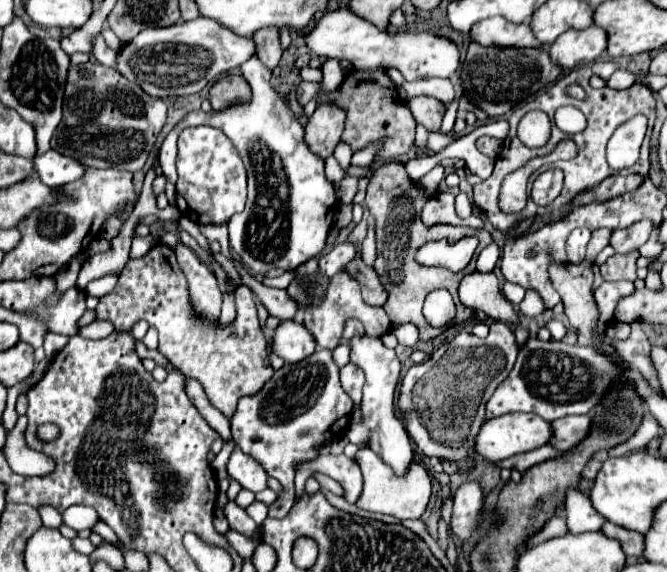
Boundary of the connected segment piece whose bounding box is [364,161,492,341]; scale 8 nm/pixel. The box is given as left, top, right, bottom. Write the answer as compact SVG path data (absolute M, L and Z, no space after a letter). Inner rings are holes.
M390 161L390 163L384 163L380 169L376 169L374 175L370 177L366 201L364 201L366 209L376 219L378 253L376 253L376 261L374 261L374 271L378 273L384 289L388 293L388 301L384 303L384 311L388 313L388 317L394 325L414 323L420 329L422 341L432 341L436 335L442 333L442 329L430 327L422 315L422 303L430 291L448 289L452 293L458 315L456 315L456 319L451 321L450 325L460 325L460 323L468 321L472 317L472 311L468 307L464 307L458 297L458 283L460 283L464 273L440 273L434 267L424 267L416 261L416 251L424 243L428 243L430 239L440 239L440 237L474 235L480 239L478 251L492 243L490 233L484 229L478 231L472 227L458 227L458 225L432 225L432 227L424 225L420 219L420 211L428 203L428 199L430 197L424 193L424 189L420 185L416 185L414 179L410 179L410 175L404 169L404 163Z

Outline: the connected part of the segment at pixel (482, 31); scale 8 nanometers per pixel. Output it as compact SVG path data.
M490 17L476 23L470 31L472 39L480 45L498 45L498 47L532 47L542 49L544 45L534 37L530 25L510 23L504 17Z

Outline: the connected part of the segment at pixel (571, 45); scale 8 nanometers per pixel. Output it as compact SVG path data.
M592 25L588 29L570 29L562 33L548 49L550 59L558 63L560 67L576 67L578 63L594 63L596 59L602 57L608 45L608 33Z

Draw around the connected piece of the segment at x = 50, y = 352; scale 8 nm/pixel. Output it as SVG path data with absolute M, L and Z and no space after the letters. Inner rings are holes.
M49 332L43 343L45 354L49 357L54 357L64 348L68 340L69 338L67 336Z

